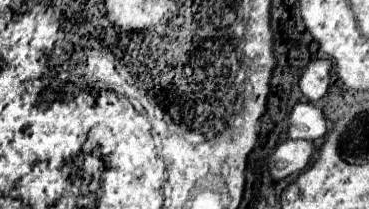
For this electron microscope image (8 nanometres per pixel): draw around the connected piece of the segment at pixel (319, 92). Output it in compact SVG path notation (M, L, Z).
M317 59L309 61L309 65L303 69L299 77L299 87L309 101L319 101L327 93L331 67L333 63L329 59Z

